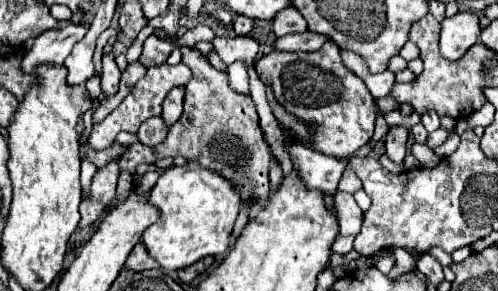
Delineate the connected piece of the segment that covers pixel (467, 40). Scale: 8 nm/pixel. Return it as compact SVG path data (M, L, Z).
M461 10L453 18L443 20L443 30L441 30L441 54L447 60L459 60L479 38L481 28L479 28L479 18L475 12Z

